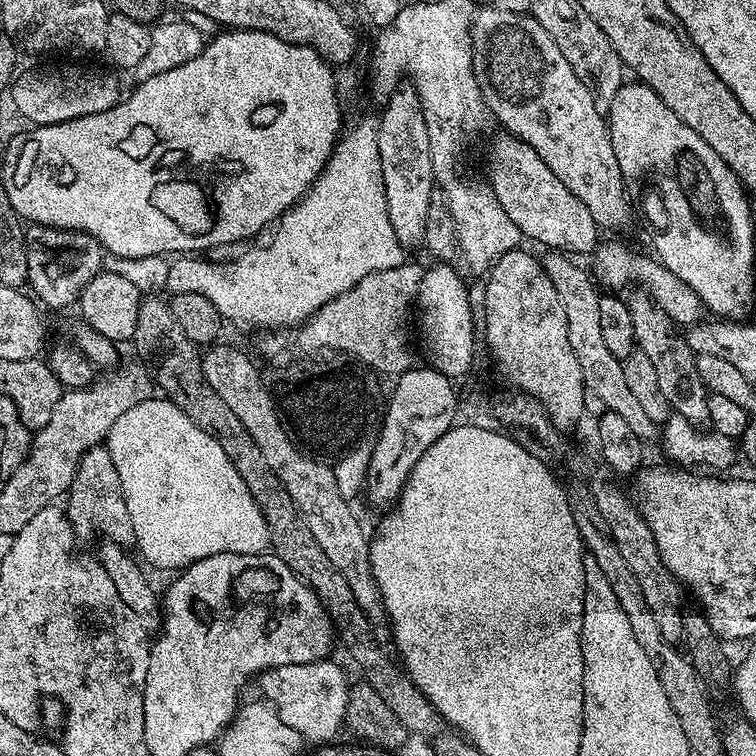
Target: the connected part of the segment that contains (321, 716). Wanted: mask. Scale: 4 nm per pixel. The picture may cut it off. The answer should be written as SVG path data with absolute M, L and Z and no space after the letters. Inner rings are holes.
M332 658L295 664L294 666L278 666L267 668L259 673L259 695L270 704L275 704L278 718L303 736L323 739L338 734L345 727L344 715L348 709L348 689L350 680L332 661Z

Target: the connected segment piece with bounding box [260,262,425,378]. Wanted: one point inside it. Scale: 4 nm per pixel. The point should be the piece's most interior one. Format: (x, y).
(370, 322)

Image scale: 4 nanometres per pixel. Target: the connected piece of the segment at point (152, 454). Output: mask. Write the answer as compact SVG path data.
M143 400L138 406L126 410L126 414L114 422L106 447L110 450L110 458L114 458L118 478L122 478L126 510L130 510L130 522L134 522L135 547L140 547L141 554L154 567L183 570L196 560L210 558L210 554L260 554L269 547L264 516L250 490L246 490L242 474L234 470L234 462L226 458L226 450L218 446L216 439L199 428L171 400Z

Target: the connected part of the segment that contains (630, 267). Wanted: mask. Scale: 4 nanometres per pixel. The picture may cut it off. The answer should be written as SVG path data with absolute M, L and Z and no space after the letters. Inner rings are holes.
M616 240L603 244L601 243L595 249L594 255L591 257L591 259L593 258L591 271L601 285L604 283L608 287L605 289L624 290L620 288L626 287L627 284L636 284L632 286L639 286L647 292L658 307L666 310L666 314L670 314L670 318L677 326L701 323L700 315L705 315L706 309L698 298L698 294L694 294L694 290L690 290L690 286L686 286L686 282L682 282L677 276L670 274L670 270L665 268L659 259L653 258L651 255L649 255L650 257L638 256Z

